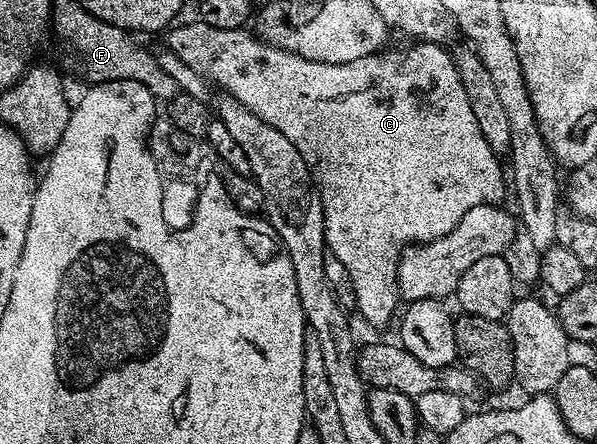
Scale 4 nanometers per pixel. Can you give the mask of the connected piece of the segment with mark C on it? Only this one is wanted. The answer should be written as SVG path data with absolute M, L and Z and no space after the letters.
M200 21L185 23L182 27L174 26L168 32L169 43L167 49L180 60L185 61L191 69L200 71L208 77L216 86L221 86L228 95L235 97L239 105L247 105L251 113L255 113L271 129L279 129L295 149L303 157L314 176L315 186L321 197L323 213L325 214L325 246L328 254L339 257L343 261L347 273L351 277L353 292L357 298L356 310L373 327L385 327L398 314L397 303L399 304L399 292L397 290L397 261L399 249L406 245L418 243L429 243L432 239L443 237L451 233L459 225L463 213L475 209L475 205L492 203L494 205L502 202L505 191L507 195L507 175L501 172L502 160L491 149L481 129L479 121L475 121L475 113L471 113L471 101L467 101L467 93L463 89L463 81L457 72L457 65L452 54L445 52L446 48L440 43L426 43L424 41L414 42L414 47L405 47L402 51L389 51L382 49L374 55L359 57L358 60L349 61L346 64L325 64L319 61L305 60L299 57L296 51L285 51L282 47L275 47L272 43L266 43L252 30L236 27L235 29L223 29L212 27Z

